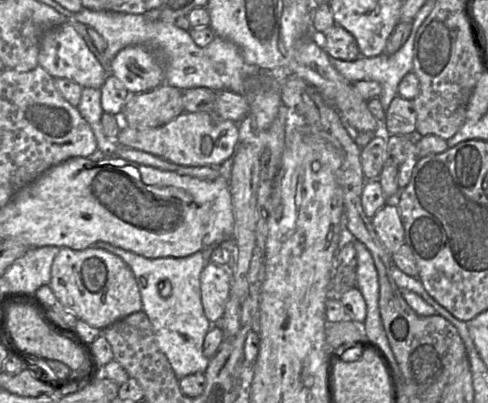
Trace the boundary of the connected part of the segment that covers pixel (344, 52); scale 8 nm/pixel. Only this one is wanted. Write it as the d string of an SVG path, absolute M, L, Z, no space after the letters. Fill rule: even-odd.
M336 24L322 32L321 47L334 59L353 61L361 56L353 35Z

